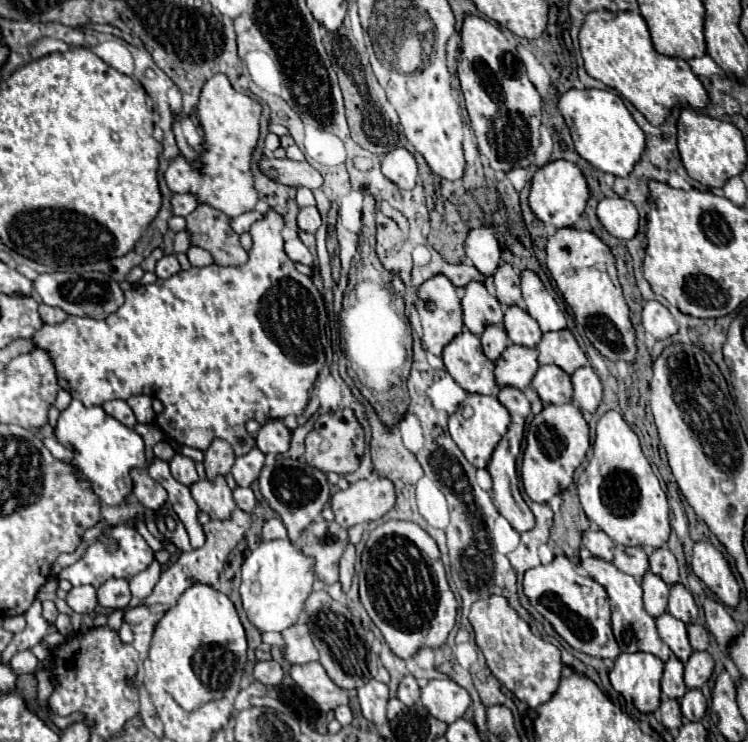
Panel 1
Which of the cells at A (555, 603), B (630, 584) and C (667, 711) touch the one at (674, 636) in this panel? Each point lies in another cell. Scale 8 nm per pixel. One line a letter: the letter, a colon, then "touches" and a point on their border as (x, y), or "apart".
A: apart
B: touches (660, 636)
C: apart

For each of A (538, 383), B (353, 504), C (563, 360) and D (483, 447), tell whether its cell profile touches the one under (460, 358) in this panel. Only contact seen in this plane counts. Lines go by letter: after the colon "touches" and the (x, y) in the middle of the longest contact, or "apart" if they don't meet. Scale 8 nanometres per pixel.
A: apart
B: apart
C: apart
D: touches (481, 393)

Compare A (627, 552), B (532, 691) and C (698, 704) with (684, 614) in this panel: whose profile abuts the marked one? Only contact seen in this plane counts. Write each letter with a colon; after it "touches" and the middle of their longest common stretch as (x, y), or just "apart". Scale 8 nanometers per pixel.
A: apart
B: apart
C: apart

